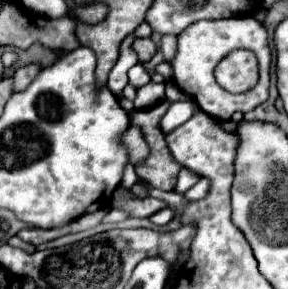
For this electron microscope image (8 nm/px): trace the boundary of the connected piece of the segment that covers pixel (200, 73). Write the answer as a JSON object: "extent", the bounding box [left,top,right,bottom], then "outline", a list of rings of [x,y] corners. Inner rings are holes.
{"extent":[171,18,271,120],"outline":[[[229,18],[229,20],[201,20],[191,24],[179,34],[179,48],[177,56],[171,60],[173,66],[173,80],[175,84],[199,104],[199,108],[215,120],[229,120],[237,110],[253,110],[255,106],[263,104],[269,98],[269,68],[271,68],[271,46],[267,40],[267,30],[255,18]],[[247,48],[253,50],[259,58],[259,82],[255,90],[245,94],[231,94],[221,88],[213,76],[215,66],[233,50]]]}

